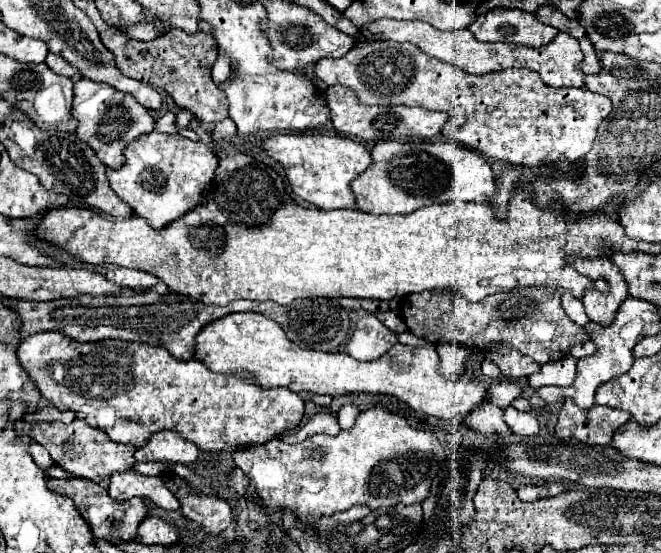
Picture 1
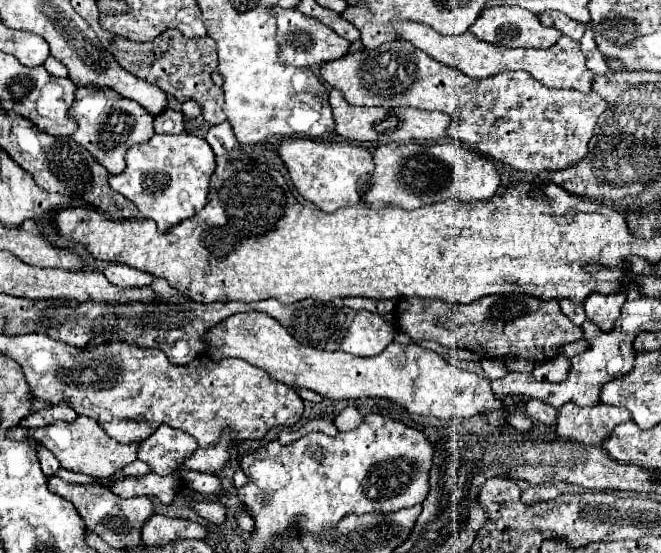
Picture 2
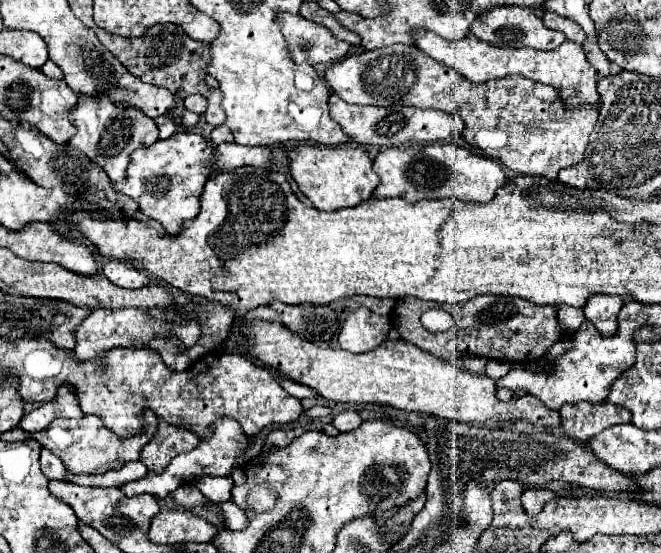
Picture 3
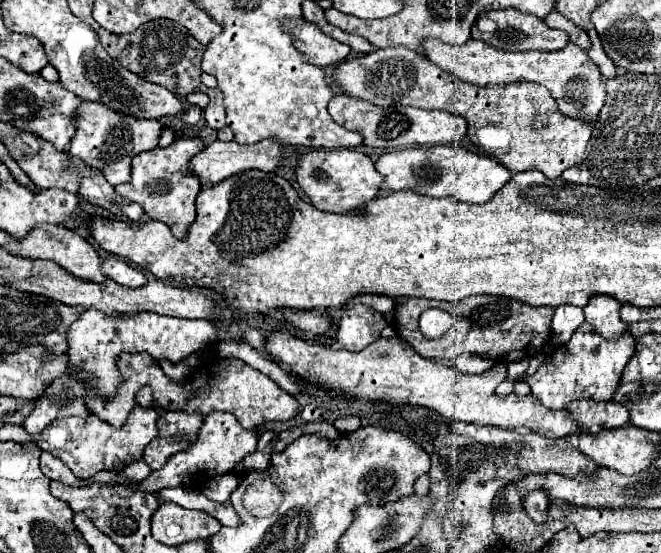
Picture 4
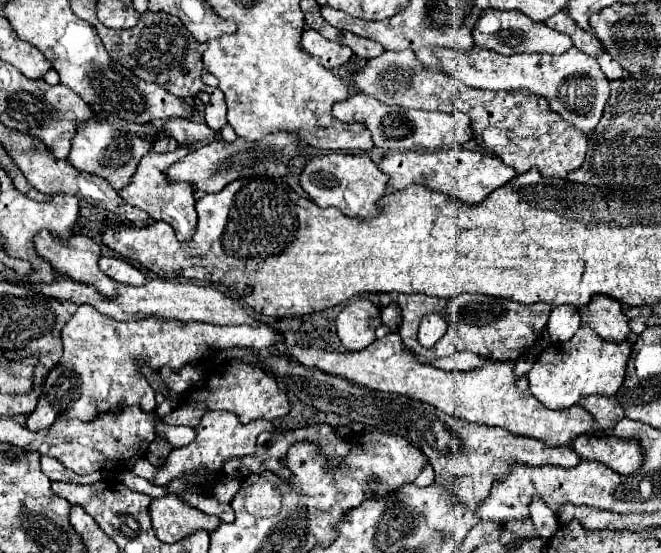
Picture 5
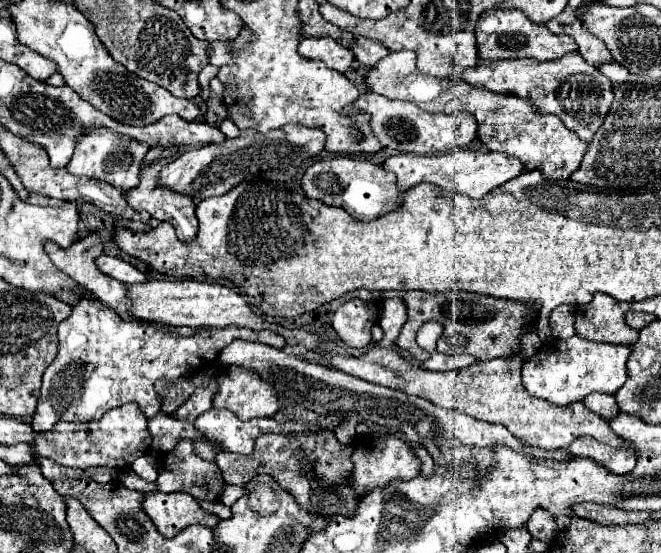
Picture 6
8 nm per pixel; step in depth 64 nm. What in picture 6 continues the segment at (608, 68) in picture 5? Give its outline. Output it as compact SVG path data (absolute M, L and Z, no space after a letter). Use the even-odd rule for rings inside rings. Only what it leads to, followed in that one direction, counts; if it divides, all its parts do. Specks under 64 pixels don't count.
M616 62L600 64L600 72L602 72L604 76L608 76L608 80L610 80L612 84L620 84L620 82L624 82L624 80L630 76L630 72L628 72L624 66L616 64Z

